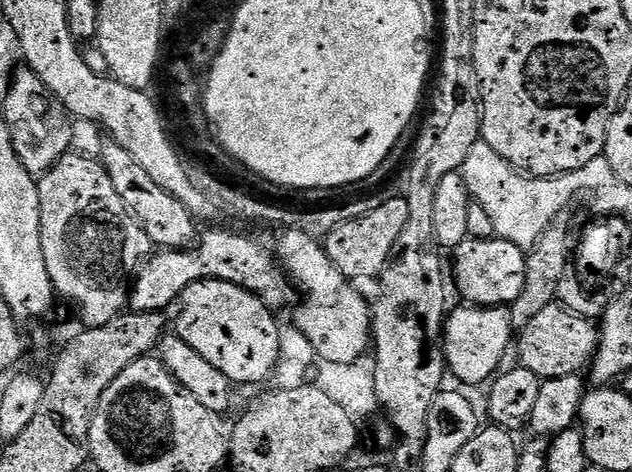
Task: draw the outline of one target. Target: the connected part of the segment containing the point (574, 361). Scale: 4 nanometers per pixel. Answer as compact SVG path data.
M555 302L548 305L528 326L520 329L519 338L516 340L516 352L521 367L532 370L532 374L549 378L551 376L577 376L582 367L593 361L594 353L598 351L599 329L591 321L575 312L569 312L561 304Z

